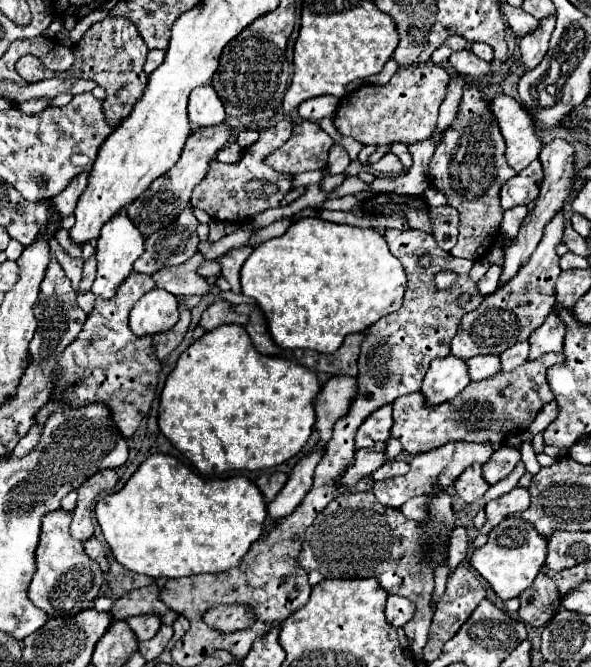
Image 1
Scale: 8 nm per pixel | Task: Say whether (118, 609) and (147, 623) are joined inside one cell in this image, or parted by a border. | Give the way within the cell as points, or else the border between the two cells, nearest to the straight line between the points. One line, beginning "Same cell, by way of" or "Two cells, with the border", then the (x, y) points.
Two cells, with the border (126, 621), (128, 618), (134, 616), (152, 613), (159, 614), (161, 616), (162, 624)

